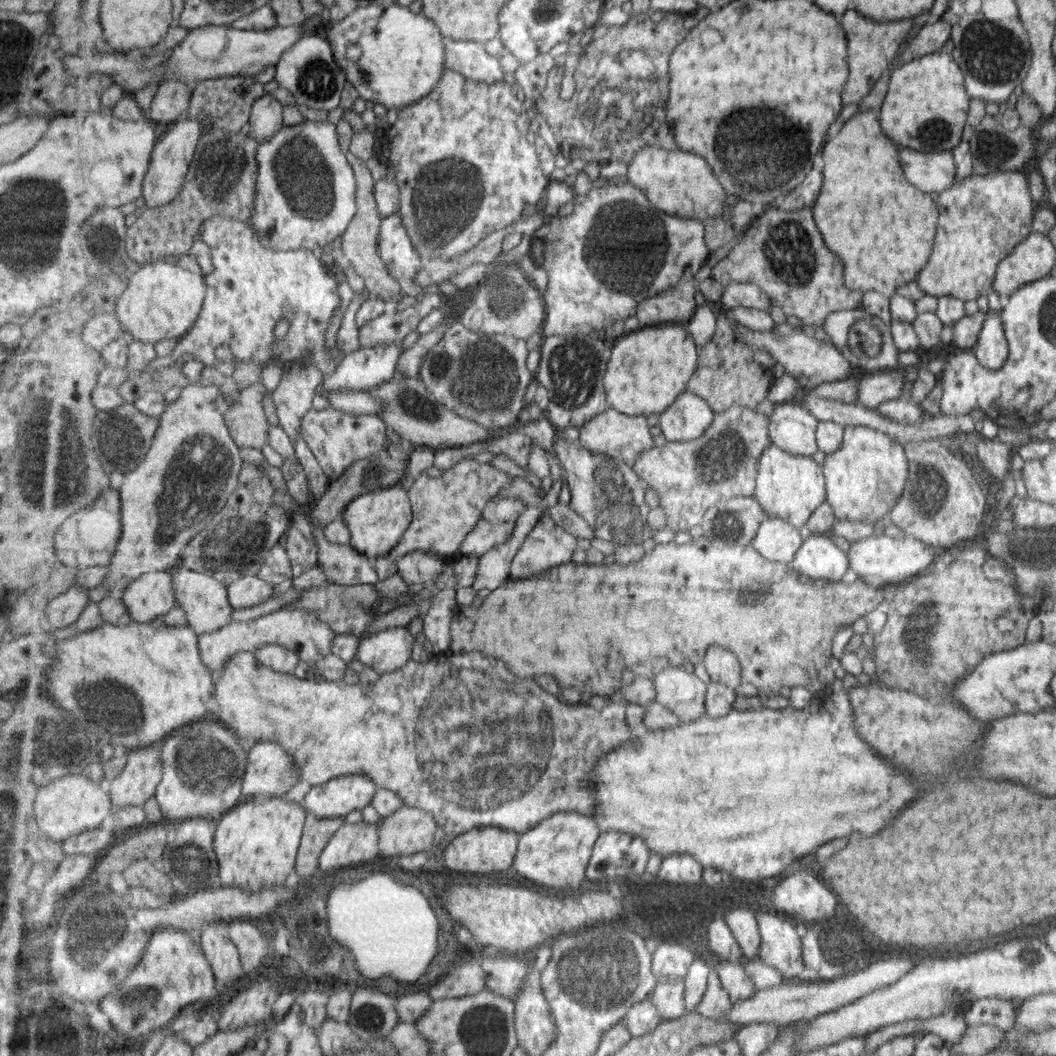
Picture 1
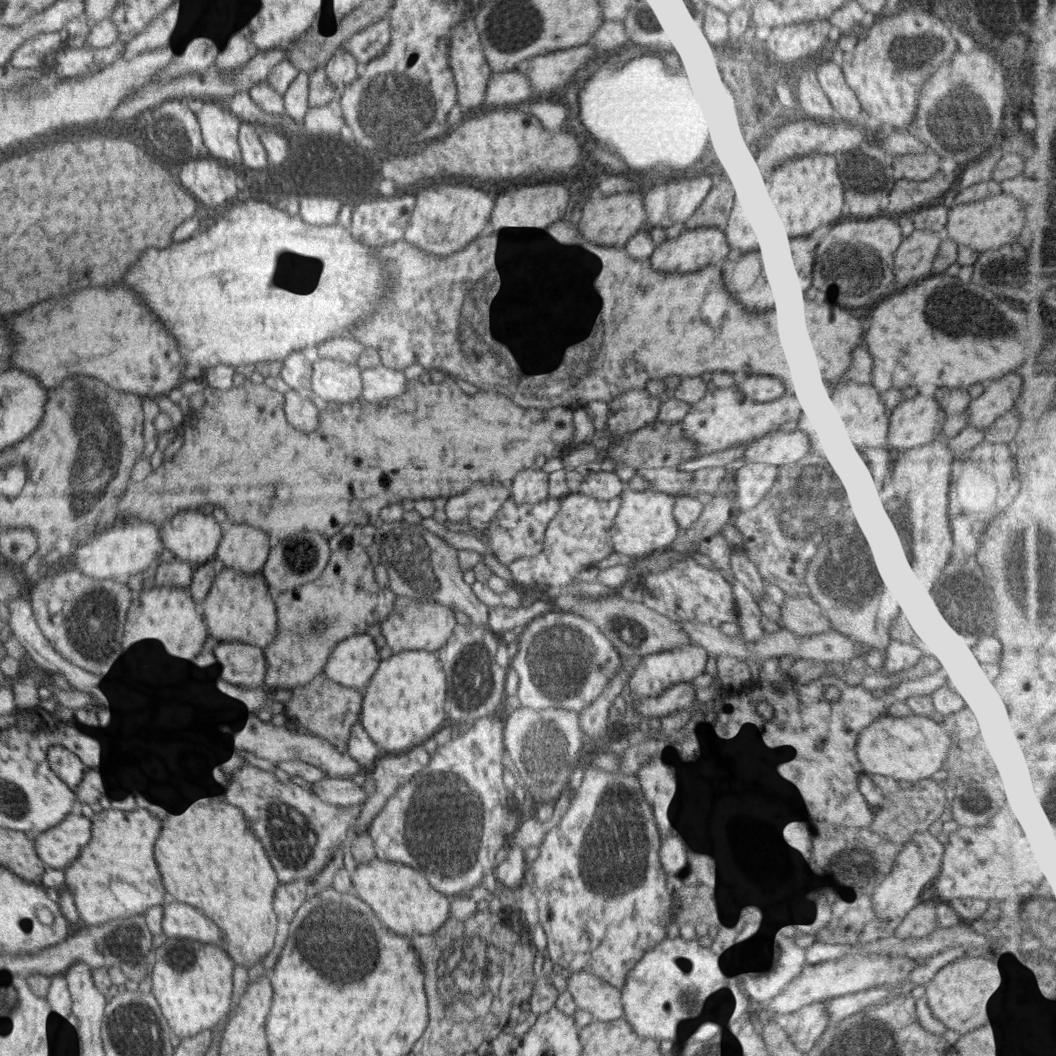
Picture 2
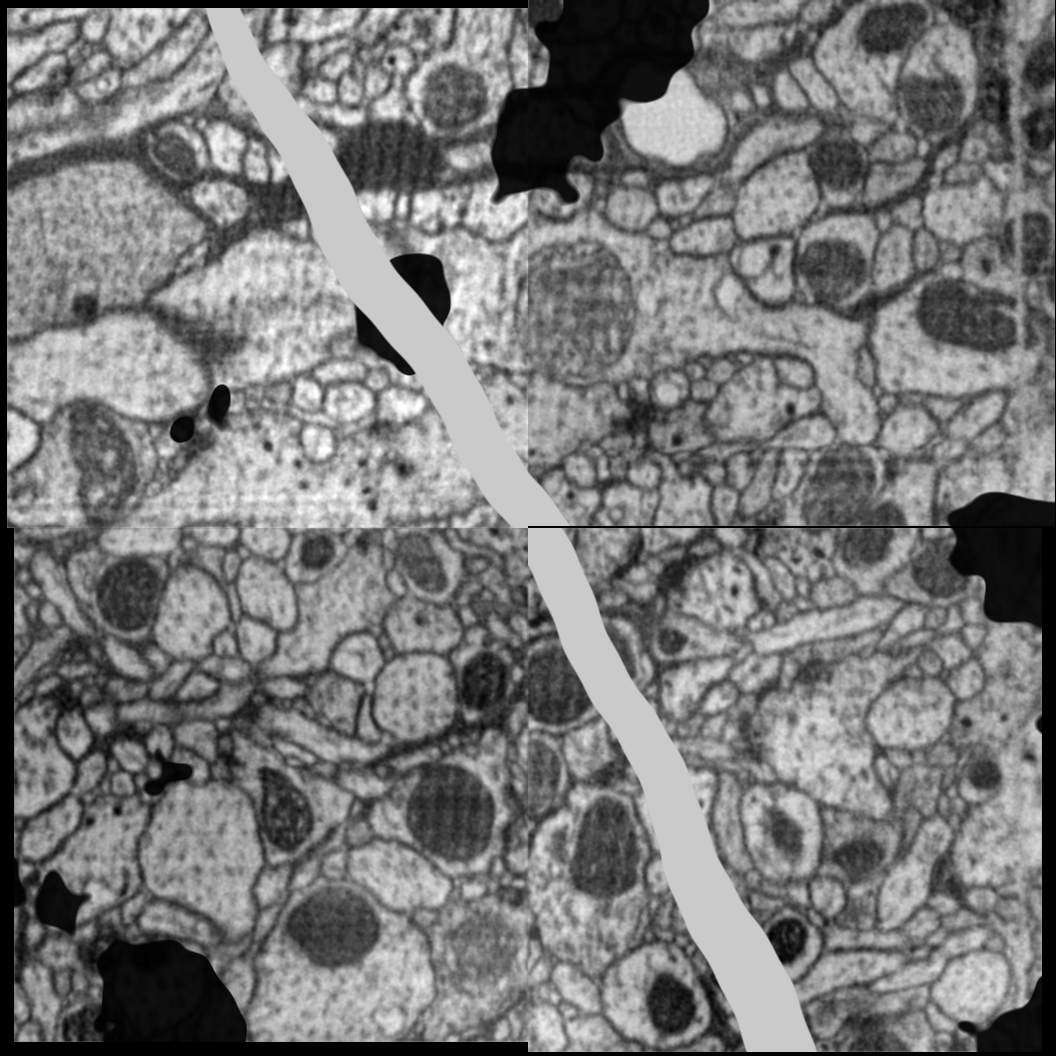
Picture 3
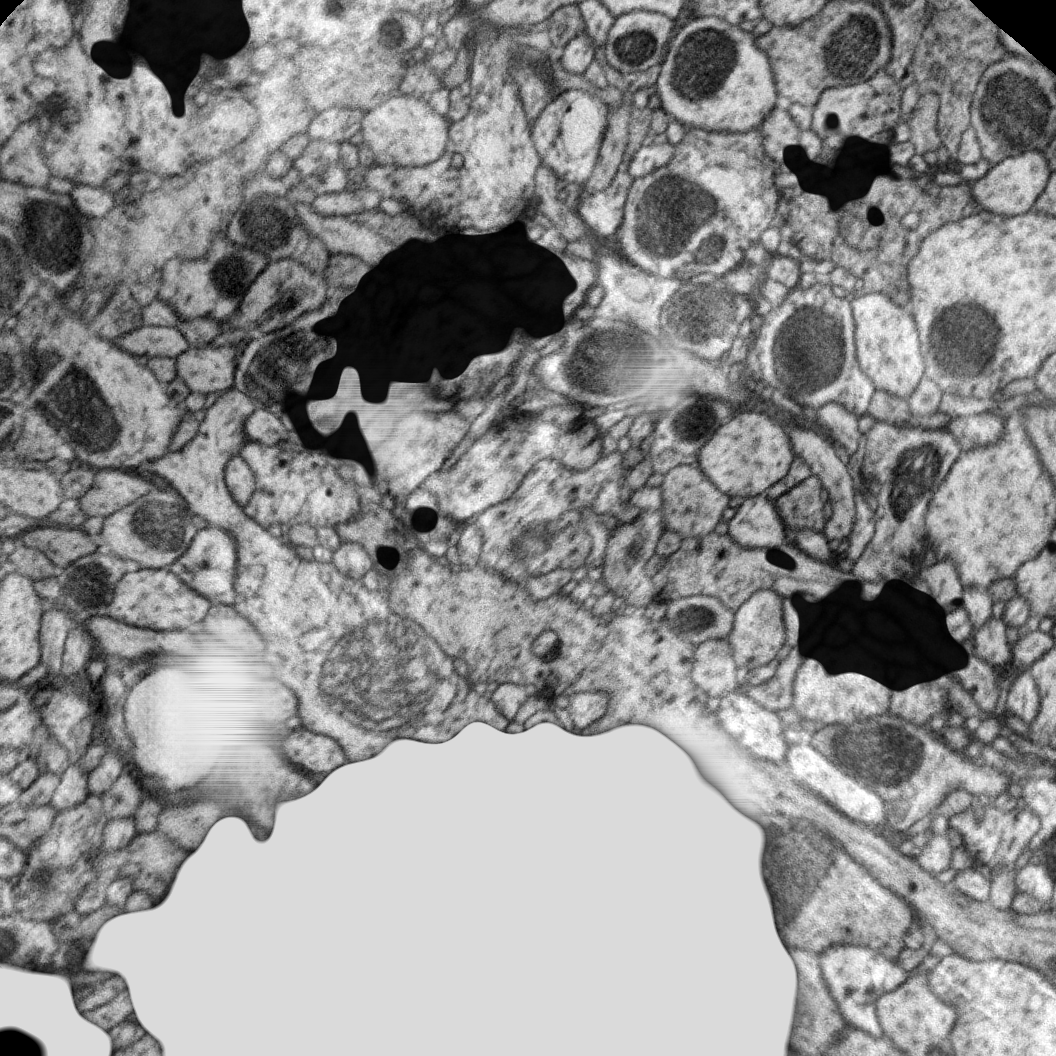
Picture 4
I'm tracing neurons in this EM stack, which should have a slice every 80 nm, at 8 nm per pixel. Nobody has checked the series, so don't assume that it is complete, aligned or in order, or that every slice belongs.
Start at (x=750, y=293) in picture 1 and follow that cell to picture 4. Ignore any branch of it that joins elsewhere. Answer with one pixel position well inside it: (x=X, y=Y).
(x=845, y=428)

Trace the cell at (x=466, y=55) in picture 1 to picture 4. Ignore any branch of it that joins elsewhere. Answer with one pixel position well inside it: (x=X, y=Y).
(x=779, y=134)

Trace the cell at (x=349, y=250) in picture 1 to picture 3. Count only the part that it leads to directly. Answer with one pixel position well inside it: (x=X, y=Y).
(x=726, y=816)

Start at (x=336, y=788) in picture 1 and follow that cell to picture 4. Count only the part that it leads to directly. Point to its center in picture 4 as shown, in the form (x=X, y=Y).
(x=225, y=624)

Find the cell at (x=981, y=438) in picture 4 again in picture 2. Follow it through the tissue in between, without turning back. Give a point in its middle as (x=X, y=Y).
(x=288, y=896)

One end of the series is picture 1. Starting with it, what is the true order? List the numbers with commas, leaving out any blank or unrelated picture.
1, 2, 3, 4

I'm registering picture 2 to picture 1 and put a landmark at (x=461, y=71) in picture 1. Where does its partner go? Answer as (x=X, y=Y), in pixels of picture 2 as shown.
(x=613, y=988)

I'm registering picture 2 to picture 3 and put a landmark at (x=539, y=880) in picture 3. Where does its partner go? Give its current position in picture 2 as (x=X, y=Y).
(x=550, y=883)

